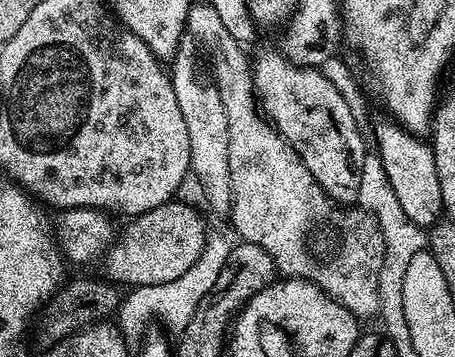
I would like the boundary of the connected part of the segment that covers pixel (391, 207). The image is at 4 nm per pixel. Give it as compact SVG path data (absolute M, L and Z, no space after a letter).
M375 153L365 154L362 161L362 189L359 206L369 211L373 219L378 221L384 238L384 260L380 274L380 311L399 312L402 305L402 277L414 253L425 250L426 239L421 228L412 223L406 213L402 213L402 205L398 205L398 197L394 197L394 188L390 185L390 177L386 177L386 169L382 169L382 161Z

